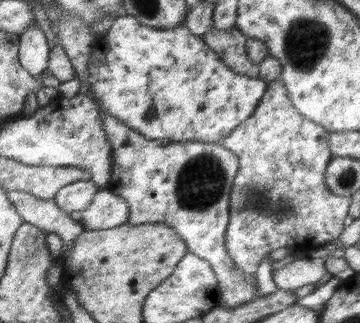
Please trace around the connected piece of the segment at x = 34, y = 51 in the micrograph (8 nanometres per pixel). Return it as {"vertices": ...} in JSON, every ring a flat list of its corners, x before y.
{"vertices":[[29,25,29,29,20,36,18,57,21,66,36,78,48,68,50,48,47,38,38,25]]}

